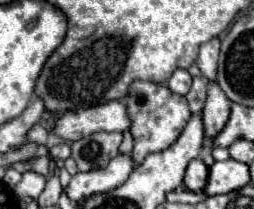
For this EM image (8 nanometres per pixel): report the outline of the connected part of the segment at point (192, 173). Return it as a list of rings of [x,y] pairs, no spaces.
[[[194,158],[188,168],[186,168],[186,176],[184,176],[184,184],[188,190],[192,192],[202,192],[204,186],[208,182],[208,168],[200,158]]]

